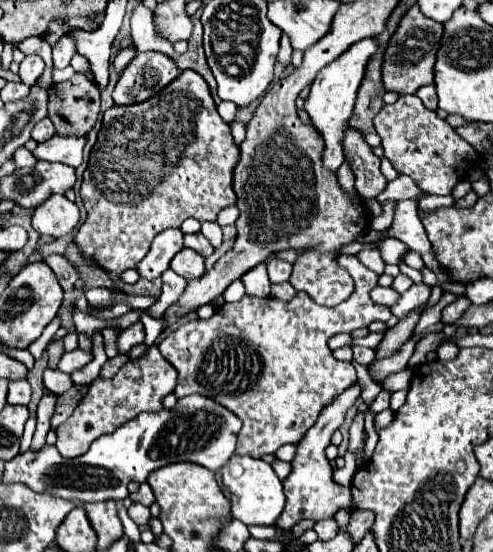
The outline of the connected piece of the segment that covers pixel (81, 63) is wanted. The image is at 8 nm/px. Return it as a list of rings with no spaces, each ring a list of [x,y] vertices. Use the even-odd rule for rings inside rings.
[[[76,54],[74,58],[72,58],[72,64],[70,64],[76,72],[84,72],[84,75],[89,79],[93,80],[91,67],[88,66],[88,60],[84,58],[84,56],[80,56],[80,54]]]

